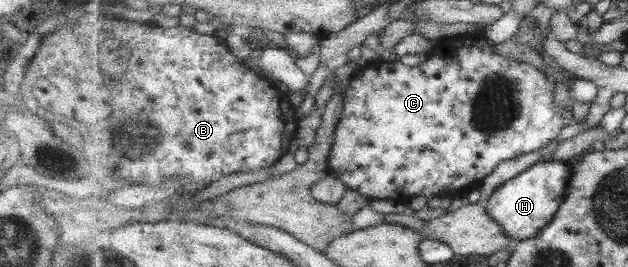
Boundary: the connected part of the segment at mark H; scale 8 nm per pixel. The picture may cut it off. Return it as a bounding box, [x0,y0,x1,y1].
[483,160,573,242]

